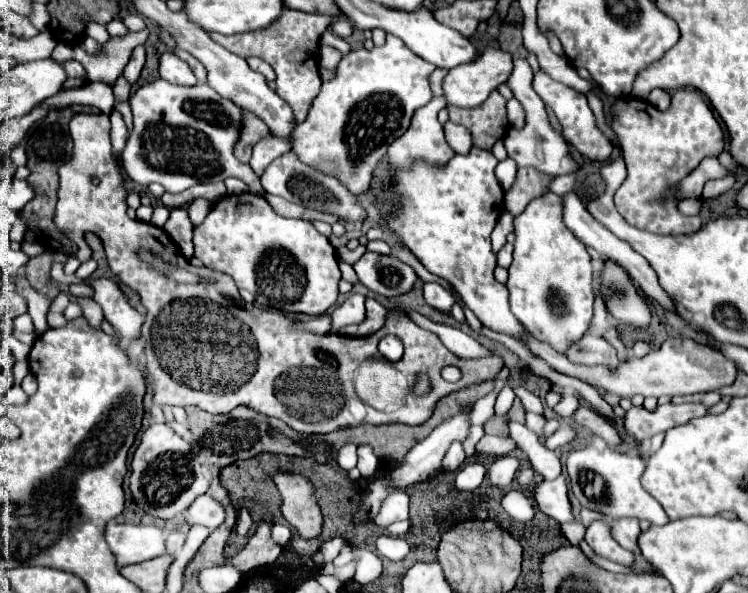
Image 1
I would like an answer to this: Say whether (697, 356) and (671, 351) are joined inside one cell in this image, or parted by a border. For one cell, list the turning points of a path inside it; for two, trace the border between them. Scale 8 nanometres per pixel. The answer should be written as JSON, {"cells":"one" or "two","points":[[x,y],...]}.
{"cells":"one","points":[[683,355]]}

